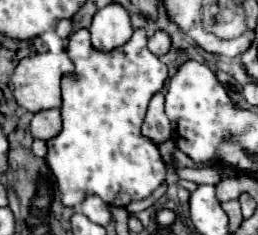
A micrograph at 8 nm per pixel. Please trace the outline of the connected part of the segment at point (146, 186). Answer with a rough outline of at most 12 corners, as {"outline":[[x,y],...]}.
{"outline":[[144,29],[114,51],[68,39],[62,203],[126,207],[166,181],[140,133],[168,79]]}

